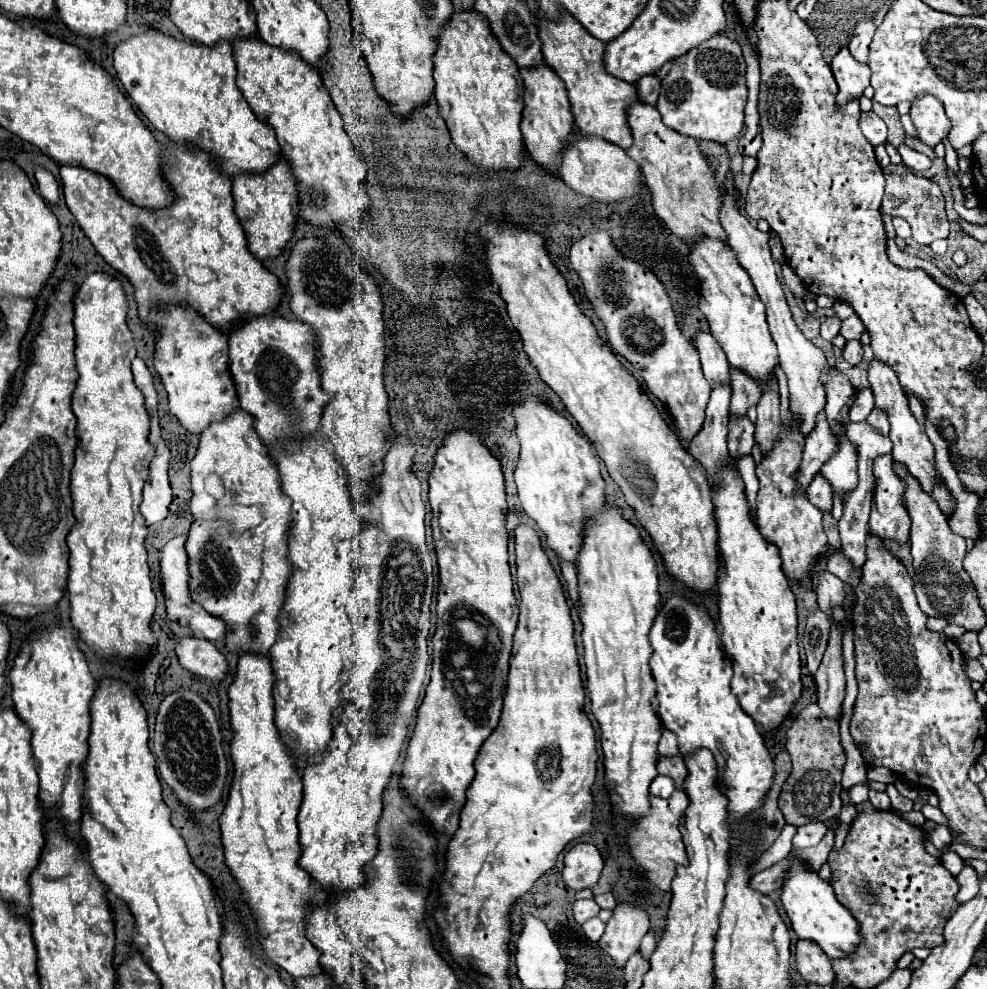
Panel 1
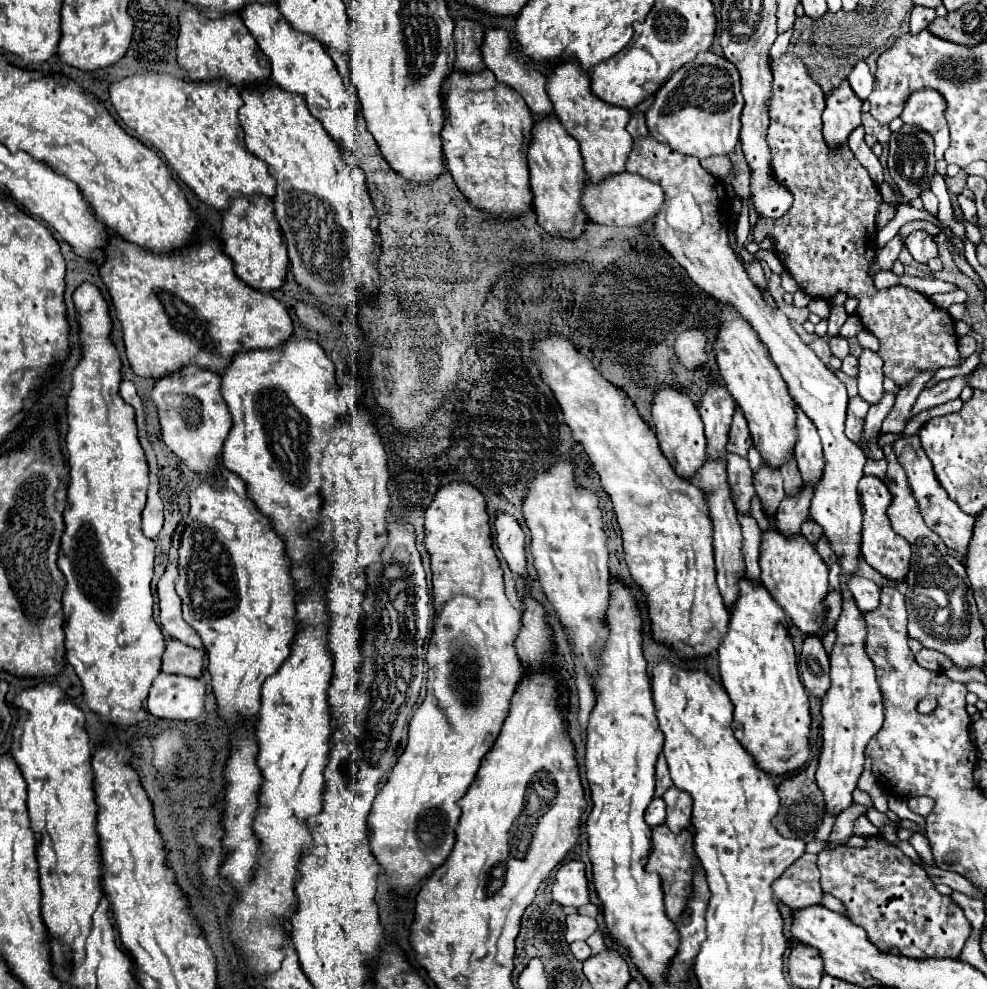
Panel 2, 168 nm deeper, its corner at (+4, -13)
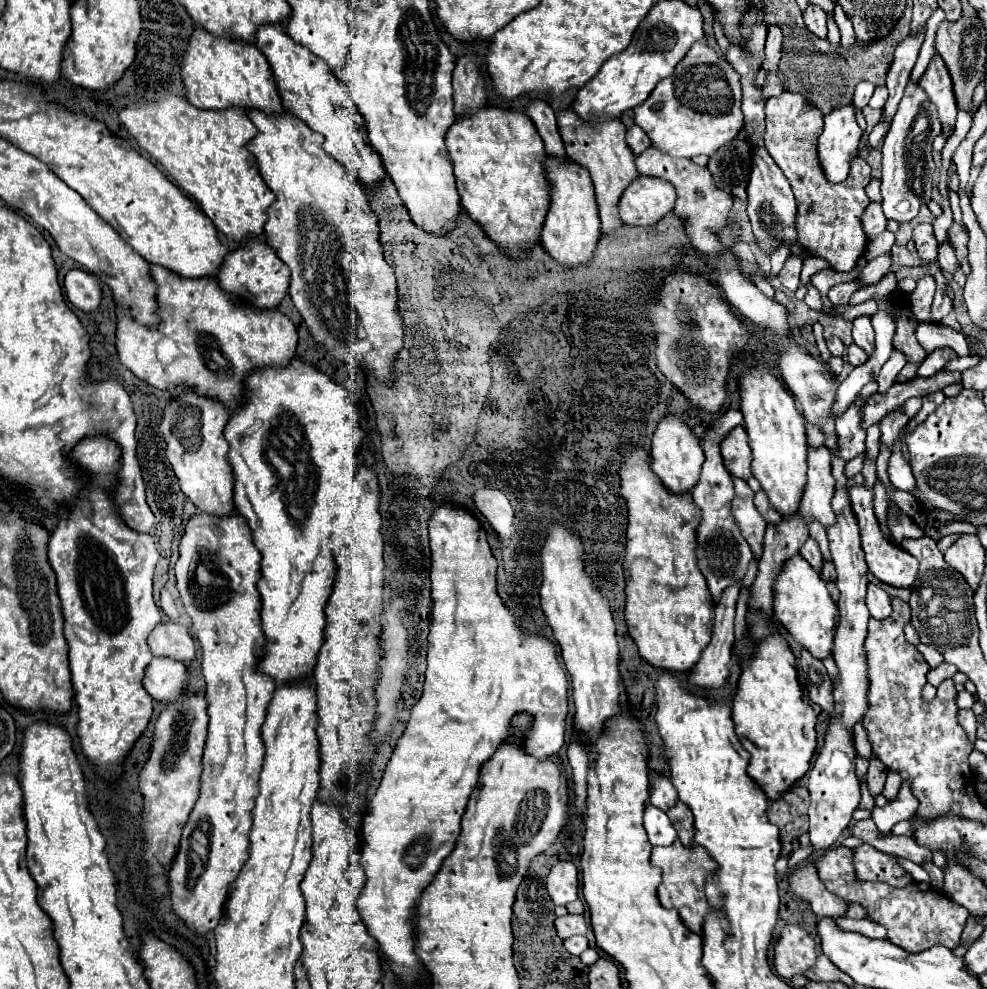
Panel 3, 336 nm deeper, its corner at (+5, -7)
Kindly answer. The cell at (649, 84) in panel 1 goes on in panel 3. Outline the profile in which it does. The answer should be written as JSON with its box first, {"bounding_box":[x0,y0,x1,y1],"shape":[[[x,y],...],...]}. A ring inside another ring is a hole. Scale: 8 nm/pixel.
{"bounding_box":[626,126,650,154],"shape":[[[632,126],[632,128],[628,128],[628,132],[626,132],[626,142],[628,142],[628,146],[632,148],[632,152],[634,154],[640,154],[640,152],[644,152],[644,148],[648,148],[650,146],[650,138],[646,136],[646,132],[640,128],[640,126]]]}

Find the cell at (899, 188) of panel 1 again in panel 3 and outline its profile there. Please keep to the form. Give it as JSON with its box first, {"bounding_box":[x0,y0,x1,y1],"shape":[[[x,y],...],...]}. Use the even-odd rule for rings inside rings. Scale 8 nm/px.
{"bounding_box":[912,224,938,264],"shape":[[[918,224],[914,228],[912,240],[916,242],[918,256],[922,260],[926,260],[928,264],[932,264],[936,260],[936,254],[938,254],[938,242],[936,242],[936,236],[932,232],[932,224]]]}

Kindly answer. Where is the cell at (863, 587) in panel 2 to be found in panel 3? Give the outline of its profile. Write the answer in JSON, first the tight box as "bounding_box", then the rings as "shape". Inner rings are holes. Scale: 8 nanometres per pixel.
{"bounding_box":[866,584,892,620],"shape":[[[868,584],[866,606],[870,610],[870,616],[876,618],[876,620],[884,620],[892,612],[892,608],[890,608],[890,596],[878,584]]]}

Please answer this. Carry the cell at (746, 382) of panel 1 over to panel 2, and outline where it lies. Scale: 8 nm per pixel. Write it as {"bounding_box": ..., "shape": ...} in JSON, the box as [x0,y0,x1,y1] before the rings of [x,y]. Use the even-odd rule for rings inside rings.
{"bounding_box":[727,408,751,458],"shape":[[[737,408],[735,410],[735,416],[733,416],[731,432],[729,432],[727,452],[737,454],[741,458],[747,458],[749,448],[751,448],[751,434],[749,434],[749,428],[747,428],[747,420],[745,420],[741,408]]]}

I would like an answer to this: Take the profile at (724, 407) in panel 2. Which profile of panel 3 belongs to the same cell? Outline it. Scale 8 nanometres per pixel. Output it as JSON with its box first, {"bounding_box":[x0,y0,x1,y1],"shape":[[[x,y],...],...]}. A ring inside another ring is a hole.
{"bounding_box":[692,408,752,602],"shape":[[[728,408],[720,412],[718,418],[706,428],[704,442],[702,442],[706,462],[702,464],[702,474],[700,474],[698,484],[692,488],[694,502],[702,510],[702,522],[698,528],[698,566],[708,580],[708,588],[710,588],[714,602],[720,598],[720,592],[728,588],[728,584],[734,584],[736,580],[744,578],[748,562],[752,560],[752,550],[748,548],[748,542],[742,538],[730,514],[730,502],[734,498],[734,484],[732,484],[732,476],[728,474],[724,466],[724,458],[720,454],[720,442],[724,440],[724,436],[742,422],[744,422],[742,412],[736,408]]]}

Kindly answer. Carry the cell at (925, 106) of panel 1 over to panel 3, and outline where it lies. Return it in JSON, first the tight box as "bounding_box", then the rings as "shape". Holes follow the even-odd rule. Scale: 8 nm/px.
{"bounding_box":[918,56,958,138],"shape":[[[934,56],[932,60],[936,60],[936,64],[932,64],[932,62],[928,64],[918,86],[926,92],[928,100],[936,106],[938,118],[942,122],[942,134],[946,138],[950,138],[950,134],[954,132],[956,112],[958,112],[954,86],[952,86],[948,70],[944,66],[944,60],[940,60],[940,56]]]}

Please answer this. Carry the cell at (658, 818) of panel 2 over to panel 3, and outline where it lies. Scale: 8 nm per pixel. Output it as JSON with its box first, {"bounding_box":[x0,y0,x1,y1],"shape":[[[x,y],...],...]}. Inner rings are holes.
{"bounding_box":[644,804,676,846],"shape":[[[648,804],[644,812],[644,828],[652,846],[668,846],[676,840],[676,830],[664,810]]]}

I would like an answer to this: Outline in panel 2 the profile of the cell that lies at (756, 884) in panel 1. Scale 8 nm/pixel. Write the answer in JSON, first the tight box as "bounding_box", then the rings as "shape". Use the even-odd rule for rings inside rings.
{"bounding_box":[773,854,823,910],"shape":[[[803,854],[773,884],[775,898],[791,910],[809,908],[823,902],[823,890],[819,886],[819,868],[815,860],[815,854]]]}

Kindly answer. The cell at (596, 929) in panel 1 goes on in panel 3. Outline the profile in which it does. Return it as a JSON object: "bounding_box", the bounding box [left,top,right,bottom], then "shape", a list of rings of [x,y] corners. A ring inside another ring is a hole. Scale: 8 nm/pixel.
{"bounding_box":[564,936,588,956],"shape":[[[574,936],[574,938],[568,938],[568,940],[564,942],[564,946],[566,946],[566,950],[568,950],[570,954],[580,956],[580,954],[588,948],[588,940],[586,940],[586,936]]]}

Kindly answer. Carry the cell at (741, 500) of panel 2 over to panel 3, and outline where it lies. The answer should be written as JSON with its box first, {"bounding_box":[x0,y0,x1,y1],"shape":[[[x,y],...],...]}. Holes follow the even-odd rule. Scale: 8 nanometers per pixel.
{"bounding_box":[732,478,766,558],"shape":[[[732,478],[734,480],[734,500],[732,500],[732,516],[742,532],[742,536],[746,538],[746,542],[750,544],[752,552],[756,558],[760,558],[762,554],[762,538],[766,532],[766,520],[764,516],[758,512],[758,508],[754,506],[754,492],[752,488],[740,480],[740,478]]]}

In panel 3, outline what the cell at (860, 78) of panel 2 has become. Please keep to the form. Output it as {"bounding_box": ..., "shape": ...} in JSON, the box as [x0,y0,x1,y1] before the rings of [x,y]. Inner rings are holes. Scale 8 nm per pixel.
{"bounding_box":[854,80,874,110],"shape":[[[860,80],[860,82],[856,84],[856,88],[854,88],[854,106],[856,106],[858,110],[864,108],[864,106],[868,104],[872,92],[874,92],[874,84],[872,84],[870,80]]]}

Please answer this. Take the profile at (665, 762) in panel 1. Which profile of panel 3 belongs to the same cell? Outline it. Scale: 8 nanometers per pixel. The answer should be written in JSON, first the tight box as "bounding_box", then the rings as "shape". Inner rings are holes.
{"bounding_box":[666,800,694,844],"shape":[[[678,800],[666,814],[668,814],[672,826],[676,828],[680,842],[682,844],[692,844],[692,836],[694,836],[694,816],[692,816],[692,810],[684,802]]]}

